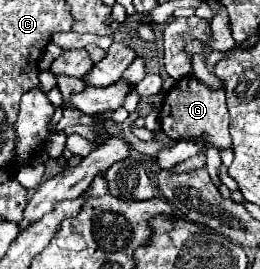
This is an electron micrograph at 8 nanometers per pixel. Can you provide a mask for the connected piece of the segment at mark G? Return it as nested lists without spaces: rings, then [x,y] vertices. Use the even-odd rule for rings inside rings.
[[[193,74],[181,78],[165,96],[165,102],[163,102],[161,112],[159,112],[159,124],[161,124],[161,130],[173,140],[203,138],[203,142],[205,142],[205,148],[197,156],[191,156],[189,160],[173,166],[171,172],[187,172],[187,170],[203,168],[209,146],[215,146],[217,150],[231,148],[231,136],[229,136],[229,130],[227,130],[229,128],[229,112],[227,112],[227,104],[225,104],[225,84],[223,84],[223,80],[221,80],[221,88],[211,90],[207,84],[203,84]]]

